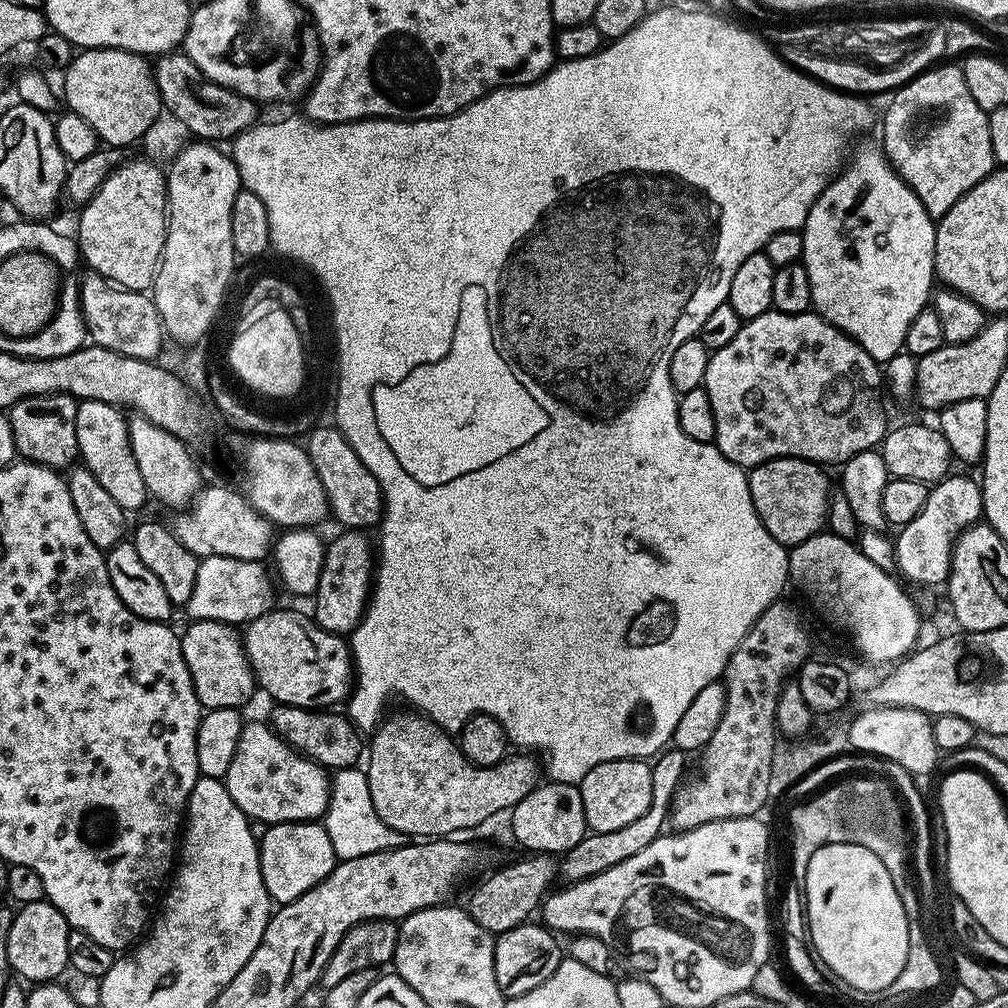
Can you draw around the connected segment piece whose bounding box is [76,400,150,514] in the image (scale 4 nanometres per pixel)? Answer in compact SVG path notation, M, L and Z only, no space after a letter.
M82 400L78 403L76 419L76 437L78 438L78 456L83 467L98 478L110 498L122 506L125 513L132 514L135 508L149 503L146 482L142 482L142 470L138 470L138 462L134 462L134 450L130 444L128 422L125 413L114 404Z

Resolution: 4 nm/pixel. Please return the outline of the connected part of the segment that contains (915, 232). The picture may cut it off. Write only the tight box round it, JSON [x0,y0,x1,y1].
[802,143,936,362]

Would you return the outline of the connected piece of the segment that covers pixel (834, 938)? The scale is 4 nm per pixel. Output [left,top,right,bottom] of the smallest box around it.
[802,844,910,989]

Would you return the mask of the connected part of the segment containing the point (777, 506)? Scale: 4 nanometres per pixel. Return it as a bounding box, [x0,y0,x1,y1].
[748,456,830,546]

